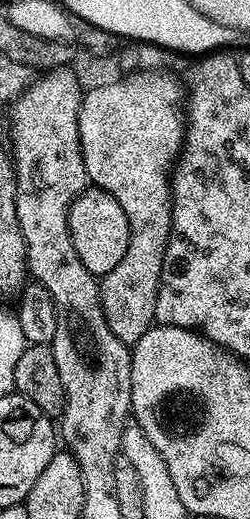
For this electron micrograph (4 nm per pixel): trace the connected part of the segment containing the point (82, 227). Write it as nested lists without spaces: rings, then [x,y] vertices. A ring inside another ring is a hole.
[[[96,186],[86,187],[69,206],[69,233],[79,258],[92,276],[98,278],[109,273],[123,258],[129,245],[129,223],[123,206]]]

